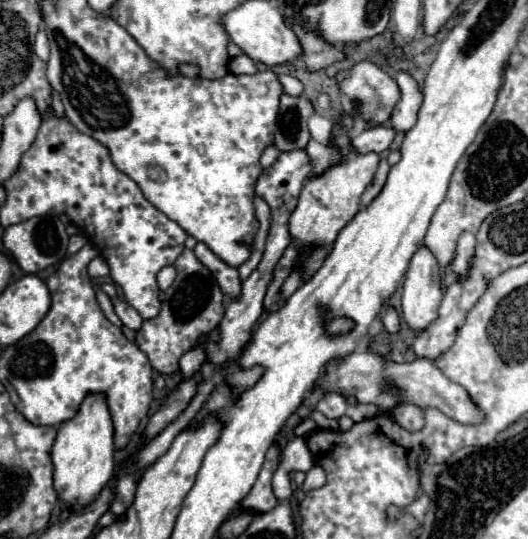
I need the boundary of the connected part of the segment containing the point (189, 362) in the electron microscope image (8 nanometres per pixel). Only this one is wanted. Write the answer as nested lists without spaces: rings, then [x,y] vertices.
[[[193,347],[189,353],[185,353],[179,361],[181,375],[189,377],[189,373],[193,373],[193,369],[197,369],[197,365],[201,365],[201,357],[205,357],[205,353],[197,353],[197,347]]]

